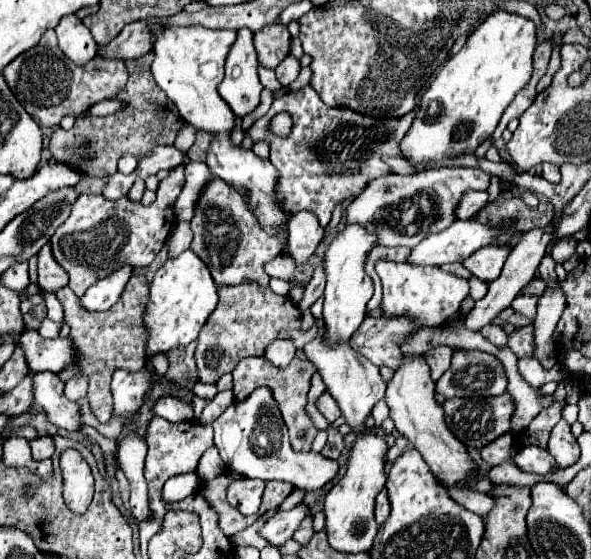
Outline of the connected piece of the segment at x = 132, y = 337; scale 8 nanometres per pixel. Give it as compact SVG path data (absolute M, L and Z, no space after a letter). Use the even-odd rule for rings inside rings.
M133 274L133 278L127 282L121 300L103 314L91 314L83 312L79 306L79 298L75 292L65 286L63 290L55 292L57 300L61 302L65 310L65 322L71 326L71 340L75 342L75 348L79 350L79 360L75 368L63 370L59 376L63 382L73 378L75 374L87 374L89 376L89 404L93 414L99 418L99 422L107 422L113 414L113 397L111 393L111 378L117 368L125 370L141 370L147 362L147 328L143 326L147 298L149 298L149 282L143 274Z

